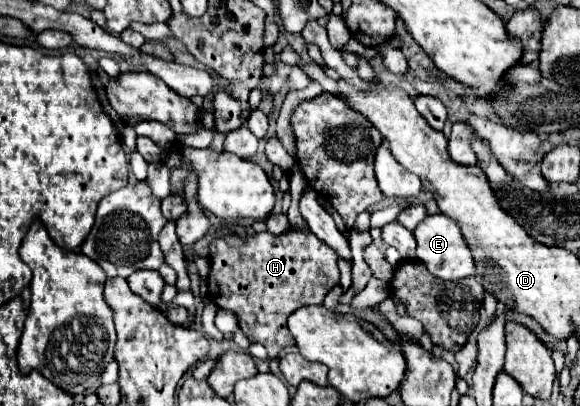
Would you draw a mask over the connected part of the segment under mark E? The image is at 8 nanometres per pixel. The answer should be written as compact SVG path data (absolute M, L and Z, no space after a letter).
M442 213L428 215L414 229L414 237L418 241L418 249L416 249L418 259L436 277L440 277L444 281L456 281L456 279L462 279L462 277L468 277L468 275L476 273L474 271L474 261L472 261L472 253L470 253L468 245L464 245L464 237L460 237L460 229L450 217L444 217Z

